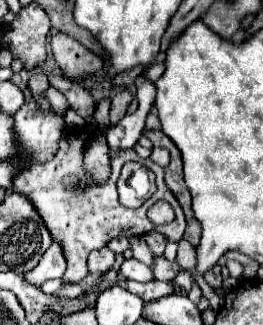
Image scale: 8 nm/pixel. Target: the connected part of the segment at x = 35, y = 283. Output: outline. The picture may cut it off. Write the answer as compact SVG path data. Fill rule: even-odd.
M52 243L50 249L42 255L40 263L24 273L24 281L32 287L40 287L44 281L48 279L60 279L64 275L64 255L60 255L60 245L58 243Z

